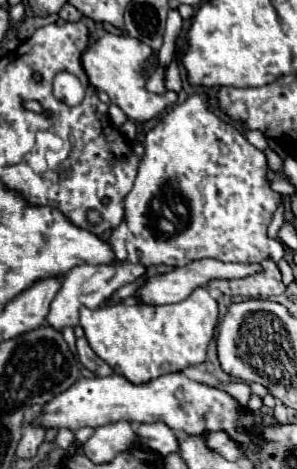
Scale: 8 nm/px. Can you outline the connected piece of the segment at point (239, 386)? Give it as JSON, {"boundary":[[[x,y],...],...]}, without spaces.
{"boundary":[[[229,382],[229,384],[215,384],[215,388],[221,388],[225,390],[227,394],[231,394],[243,408],[247,406],[249,402],[249,396],[251,396],[251,390],[249,390],[249,384],[245,382]]]}

